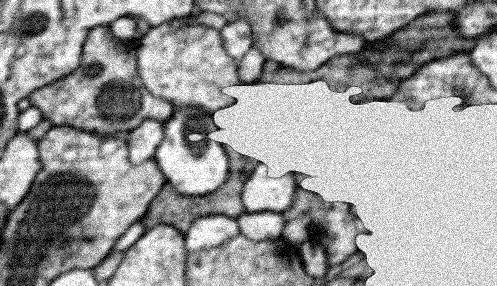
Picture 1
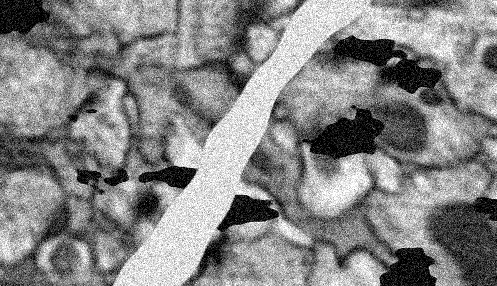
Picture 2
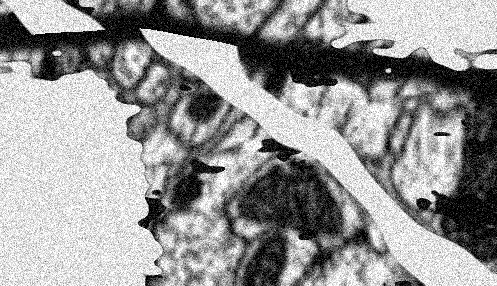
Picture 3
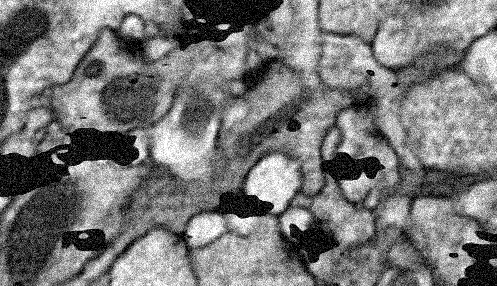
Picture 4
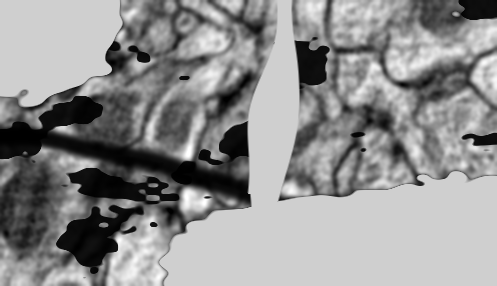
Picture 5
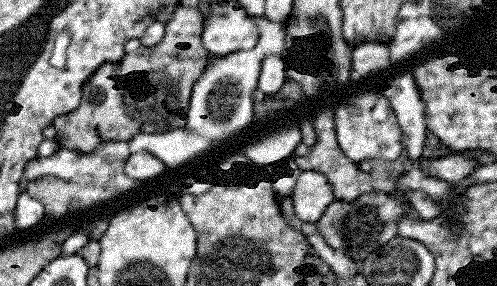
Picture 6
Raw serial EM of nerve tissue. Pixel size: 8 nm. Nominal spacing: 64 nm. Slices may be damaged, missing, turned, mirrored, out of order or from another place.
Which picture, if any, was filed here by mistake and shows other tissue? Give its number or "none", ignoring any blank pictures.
3

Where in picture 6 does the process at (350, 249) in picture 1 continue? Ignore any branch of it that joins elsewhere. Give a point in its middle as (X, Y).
(347, 181)

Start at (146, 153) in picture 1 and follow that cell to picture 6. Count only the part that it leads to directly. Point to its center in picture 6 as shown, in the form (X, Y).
(142, 167)

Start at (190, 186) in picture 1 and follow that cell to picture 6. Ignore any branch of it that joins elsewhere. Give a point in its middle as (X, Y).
(222, 106)

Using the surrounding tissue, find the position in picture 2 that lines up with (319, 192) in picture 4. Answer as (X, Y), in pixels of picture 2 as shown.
(145, 161)

